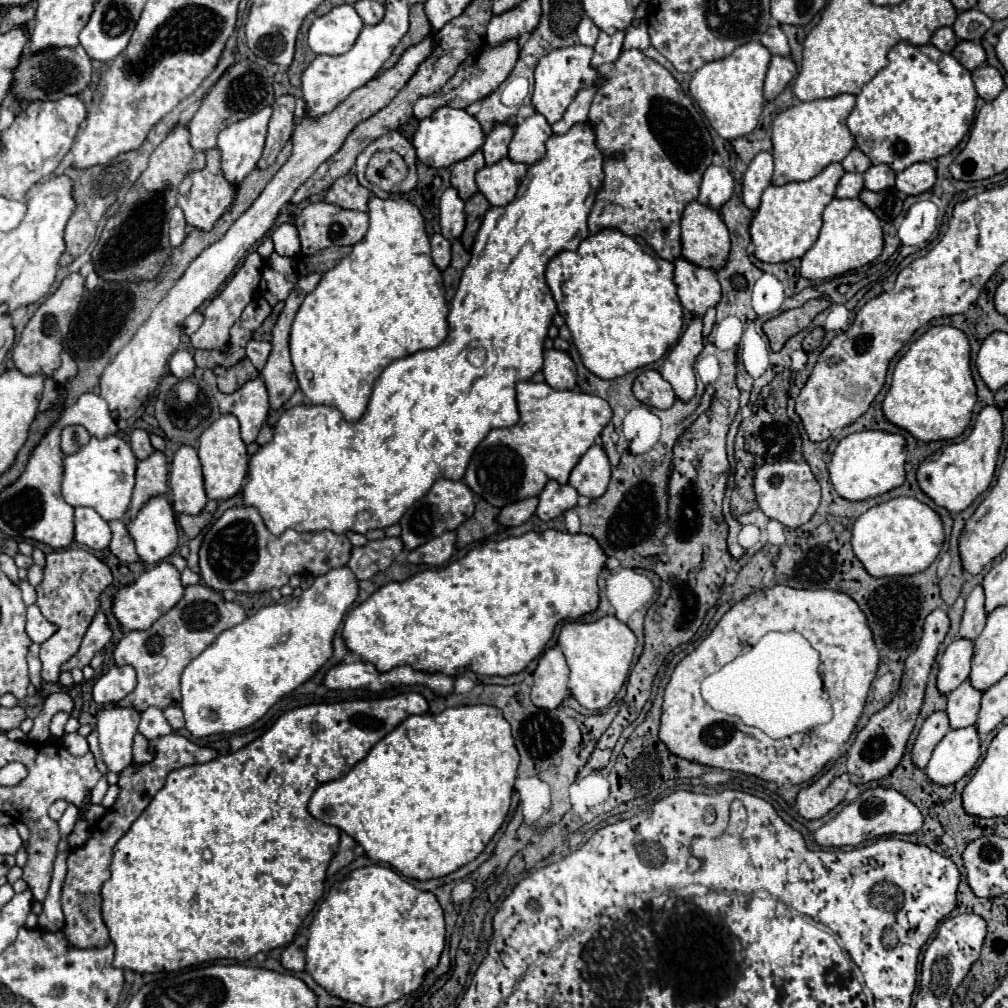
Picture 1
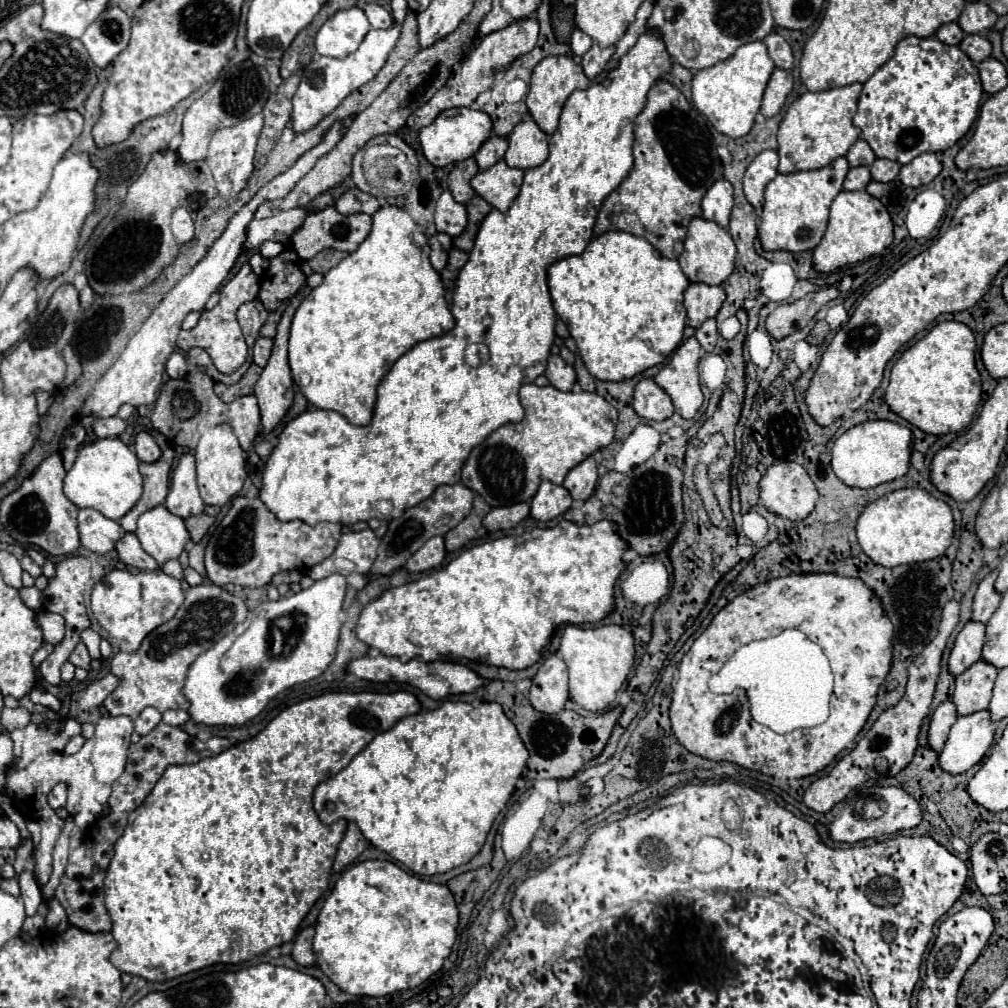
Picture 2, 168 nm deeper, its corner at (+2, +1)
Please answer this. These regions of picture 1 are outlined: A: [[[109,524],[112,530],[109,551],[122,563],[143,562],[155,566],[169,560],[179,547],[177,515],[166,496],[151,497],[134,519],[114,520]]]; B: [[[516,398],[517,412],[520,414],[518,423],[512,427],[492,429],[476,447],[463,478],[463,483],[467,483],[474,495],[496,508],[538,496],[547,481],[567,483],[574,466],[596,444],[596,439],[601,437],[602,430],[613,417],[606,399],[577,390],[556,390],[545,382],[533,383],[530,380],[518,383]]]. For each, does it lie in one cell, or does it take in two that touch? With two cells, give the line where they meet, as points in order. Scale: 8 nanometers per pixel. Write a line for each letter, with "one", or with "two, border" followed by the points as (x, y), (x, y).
A: two, border (125, 520), (125, 527), (141, 561)
B: one

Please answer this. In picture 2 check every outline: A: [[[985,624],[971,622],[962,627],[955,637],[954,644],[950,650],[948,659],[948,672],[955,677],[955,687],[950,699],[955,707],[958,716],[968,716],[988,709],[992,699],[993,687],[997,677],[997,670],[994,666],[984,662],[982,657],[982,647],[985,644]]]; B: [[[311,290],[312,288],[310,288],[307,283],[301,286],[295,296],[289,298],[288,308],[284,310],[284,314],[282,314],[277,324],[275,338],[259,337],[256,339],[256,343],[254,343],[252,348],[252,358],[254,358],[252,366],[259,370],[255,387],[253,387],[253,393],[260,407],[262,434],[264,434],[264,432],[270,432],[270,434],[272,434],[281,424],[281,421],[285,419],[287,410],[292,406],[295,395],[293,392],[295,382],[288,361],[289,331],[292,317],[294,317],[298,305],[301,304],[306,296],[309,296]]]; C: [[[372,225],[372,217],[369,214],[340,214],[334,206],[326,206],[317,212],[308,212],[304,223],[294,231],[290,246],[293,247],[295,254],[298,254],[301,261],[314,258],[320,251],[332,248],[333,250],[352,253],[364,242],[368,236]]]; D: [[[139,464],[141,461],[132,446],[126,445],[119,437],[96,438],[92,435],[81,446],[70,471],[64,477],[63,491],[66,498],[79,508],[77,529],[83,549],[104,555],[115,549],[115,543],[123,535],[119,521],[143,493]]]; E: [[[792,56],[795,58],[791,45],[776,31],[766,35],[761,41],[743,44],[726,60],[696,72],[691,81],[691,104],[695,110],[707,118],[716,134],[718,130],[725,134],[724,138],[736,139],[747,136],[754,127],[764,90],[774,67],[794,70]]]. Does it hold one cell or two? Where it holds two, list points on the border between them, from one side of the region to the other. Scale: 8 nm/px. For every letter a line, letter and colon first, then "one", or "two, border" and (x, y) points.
A: two, border (981, 659), (975, 661), (958, 675), (954, 676)
B: two, border (273, 339), (269, 357), (265, 365), (259, 370)
C: one
D: two, border (79, 509), (81, 507), (93, 507), (107, 517), (118, 521)
E: two, border (761, 40), (767, 53), (775, 66)

